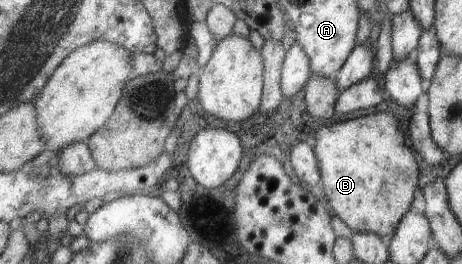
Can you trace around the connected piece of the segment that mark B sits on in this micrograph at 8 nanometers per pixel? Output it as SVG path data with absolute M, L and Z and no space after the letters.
M375 112L369 116L325 124L315 132L312 150L318 163L322 191L333 213L352 233L375 233L382 239L391 238L403 214L411 207L417 186L419 168L411 150L405 146L405 136L391 112Z

